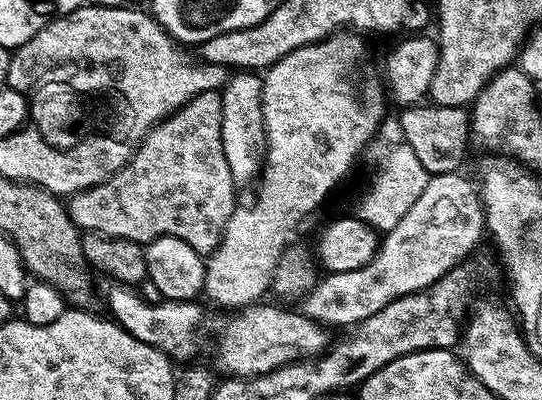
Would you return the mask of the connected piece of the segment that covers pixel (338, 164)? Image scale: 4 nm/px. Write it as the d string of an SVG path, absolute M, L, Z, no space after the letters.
M339 31L315 45L305 45L284 55L284 59L265 70L262 77L262 110L266 128L266 155L252 188L246 191L251 193L243 197L241 194L237 198L220 243L205 258L204 297L218 305L214 307L237 311L246 305L261 302L265 298L262 296L271 292L276 263L292 241L290 232L301 223L302 217L325 203L326 196L341 183L366 140L377 131L386 113L387 98L381 84L366 85L358 90L354 72L362 57L361 40L363 38L357 32Z

